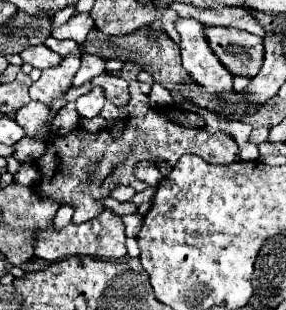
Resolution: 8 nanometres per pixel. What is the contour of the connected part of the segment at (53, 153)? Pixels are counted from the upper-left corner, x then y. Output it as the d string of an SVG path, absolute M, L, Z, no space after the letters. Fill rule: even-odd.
M151 109L145 117L125 117L123 119L121 137L113 137L109 129L89 133L83 129L73 129L67 135L51 135L45 145L45 153L35 159L37 169L41 171L41 181L35 185L37 195L45 199L53 199L59 205L73 207L73 223L85 223L97 217L105 207L103 201L111 197L111 191L119 185L129 185L135 191L143 191L147 183L135 177L135 167L141 161L149 161L153 165L169 163L175 165L181 155L195 153L211 163L235 163L241 161L239 147L235 139L225 133L209 133L205 127L193 129L185 127L171 119L167 109Z

